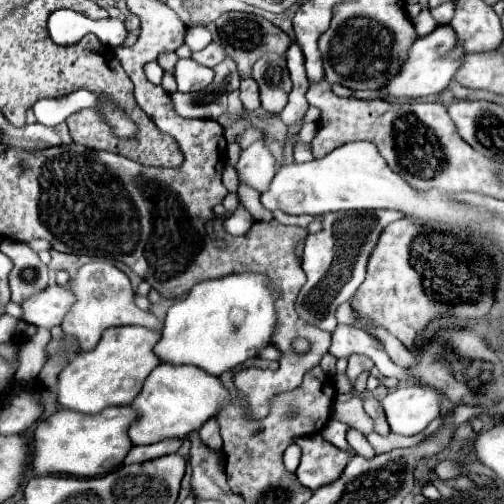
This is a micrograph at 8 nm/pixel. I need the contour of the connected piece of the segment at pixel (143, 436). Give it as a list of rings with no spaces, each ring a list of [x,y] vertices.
[[[158,365],[144,381],[140,395],[132,401],[136,411],[136,421],[128,429],[132,445],[150,445],[168,437],[188,437],[192,431],[200,429],[204,421],[220,411],[220,405],[228,401],[230,395],[218,381],[198,367],[190,365]]]

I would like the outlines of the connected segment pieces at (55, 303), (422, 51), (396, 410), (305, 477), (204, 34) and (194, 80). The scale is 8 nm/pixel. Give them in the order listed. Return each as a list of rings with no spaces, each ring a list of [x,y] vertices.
[[[48,285],[40,295],[32,295],[22,303],[22,319],[36,327],[52,329],[60,325],[66,311],[74,303],[74,295],[60,285]]]
[[[438,25],[430,35],[420,37],[412,43],[412,47],[408,49],[408,59],[402,63],[400,71],[378,91],[384,97],[396,97],[396,99],[420,99],[428,95],[438,95],[452,81],[456,69],[460,67],[462,55],[464,51],[458,45],[454,29],[450,25]]]
[[[398,385],[396,391],[388,393],[380,401],[380,405],[394,433],[416,435],[438,417],[440,399],[442,395],[438,395],[434,389],[424,389],[424,385]]]
[[[320,435],[300,437],[296,443],[302,447],[302,461],[296,469],[296,477],[312,491],[336,481],[350,461],[346,451],[334,447]]]
[[[192,25],[186,33],[186,45],[196,51],[196,49],[204,49],[210,41],[212,41],[212,33],[206,25]]]
[[[180,59],[174,67],[174,77],[178,83],[178,91],[190,93],[210,85],[214,79],[214,71],[210,67],[198,65],[194,59]]]

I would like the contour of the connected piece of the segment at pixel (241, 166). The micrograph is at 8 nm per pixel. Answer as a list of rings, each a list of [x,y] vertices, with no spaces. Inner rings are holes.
[[[258,141],[242,151],[234,169],[238,171],[240,181],[252,185],[258,191],[266,191],[272,175],[276,173],[276,159],[272,159],[266,143]]]

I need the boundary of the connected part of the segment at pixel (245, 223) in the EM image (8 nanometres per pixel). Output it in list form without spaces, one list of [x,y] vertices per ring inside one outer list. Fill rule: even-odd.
[[[240,203],[238,209],[224,221],[224,227],[230,235],[246,235],[254,225],[254,217],[250,215],[250,211]]]

